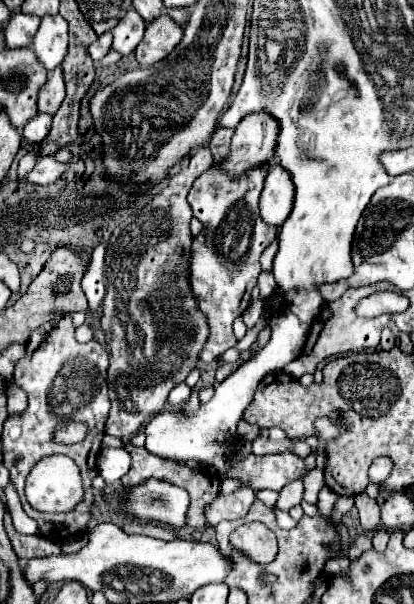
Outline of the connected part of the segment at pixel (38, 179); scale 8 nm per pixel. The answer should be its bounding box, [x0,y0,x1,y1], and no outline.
[27,157,69,185]

